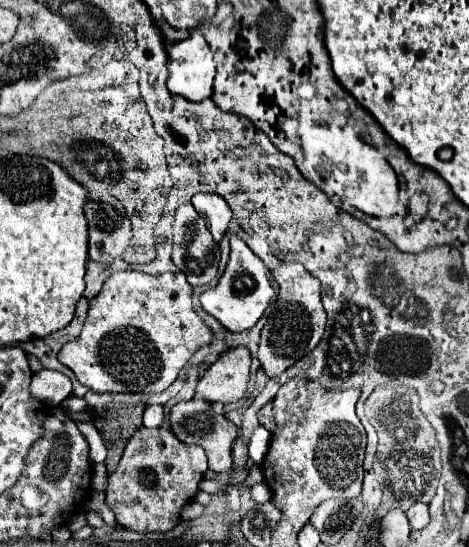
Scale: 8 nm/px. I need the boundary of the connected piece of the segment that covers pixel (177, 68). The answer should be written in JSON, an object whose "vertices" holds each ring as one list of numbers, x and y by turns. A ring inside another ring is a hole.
{"vertices":[[190,34,186,40,168,44,168,80,172,94,180,94,190,102,210,98,216,68,210,66,208,44,202,34]]}

